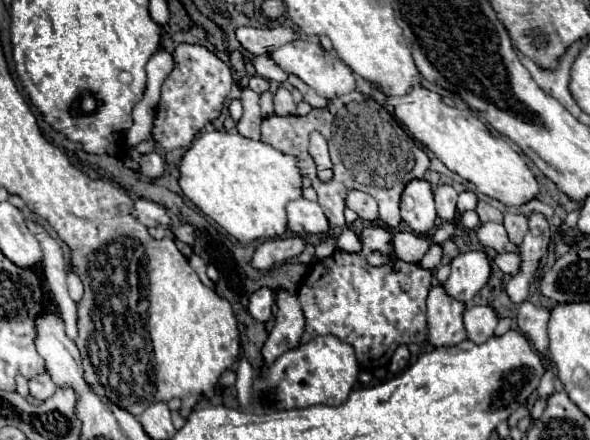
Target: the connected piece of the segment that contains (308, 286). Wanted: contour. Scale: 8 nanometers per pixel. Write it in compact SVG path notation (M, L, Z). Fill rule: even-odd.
M367 227L363 231L361 237L361 245L363 251L361 253L343 253L343 251L335 251L333 257L319 261L315 265L315 269L309 273L309 277L305 279L303 287L299 289L299 301L305 313L305 333L303 333L303 343L307 343L309 339L317 337L317 335L337 335L343 341L351 343L355 347L357 353L357 361L359 366L364 370L374 370L375 367L387 365L394 351L407 341L409 343L423 343L427 339L427 323L425 323L425 301L427 301L427 293L431 289L431 281L433 281L433 273L421 269L419 265L411 265L411 263L403 263L397 257L391 257L391 261L383 267L371 267L365 261L365 255L379 249L387 255L393 255L393 245L391 245L391 233L385 231L383 227Z

